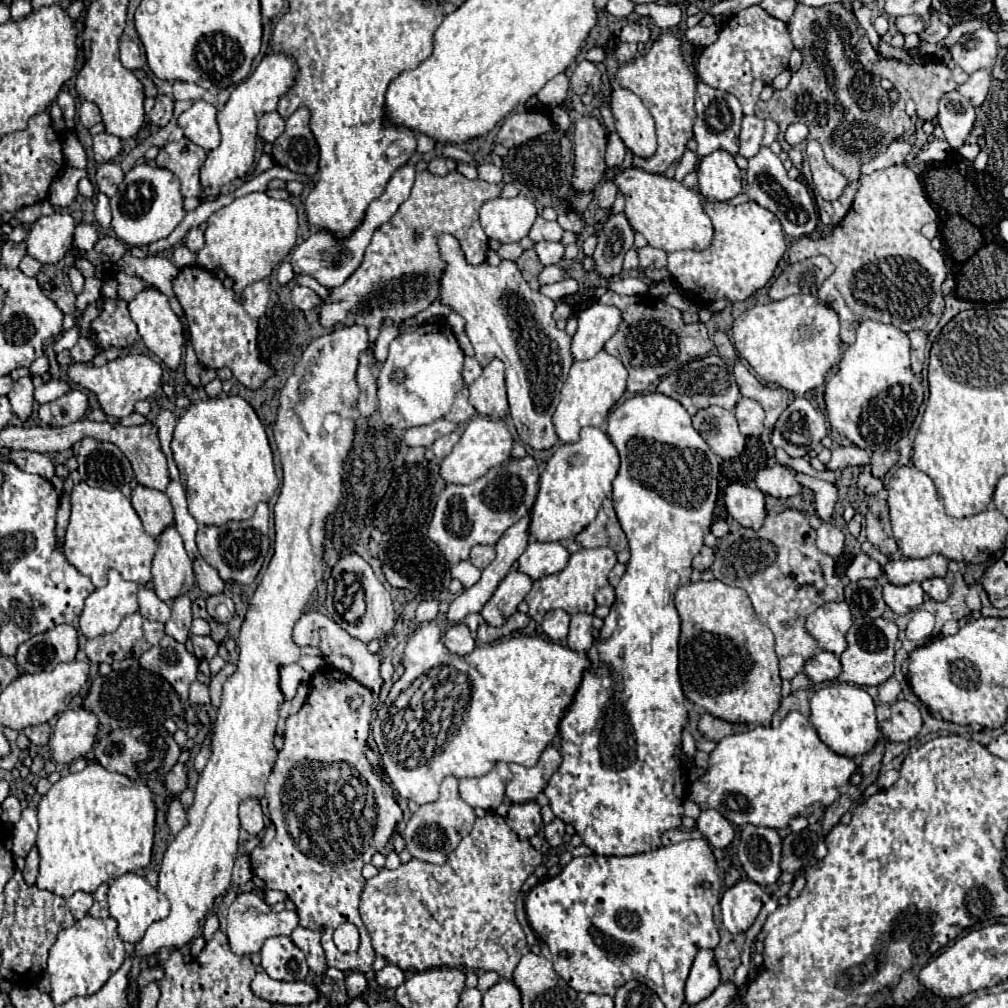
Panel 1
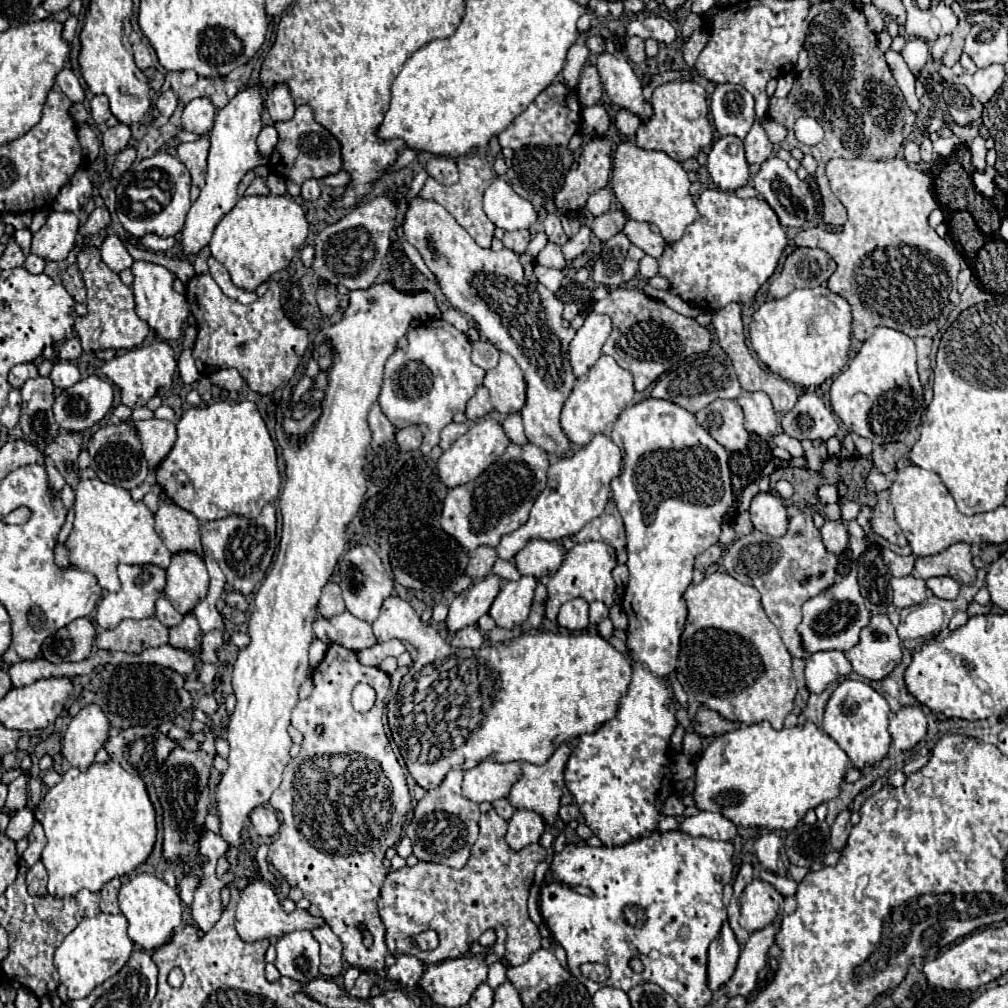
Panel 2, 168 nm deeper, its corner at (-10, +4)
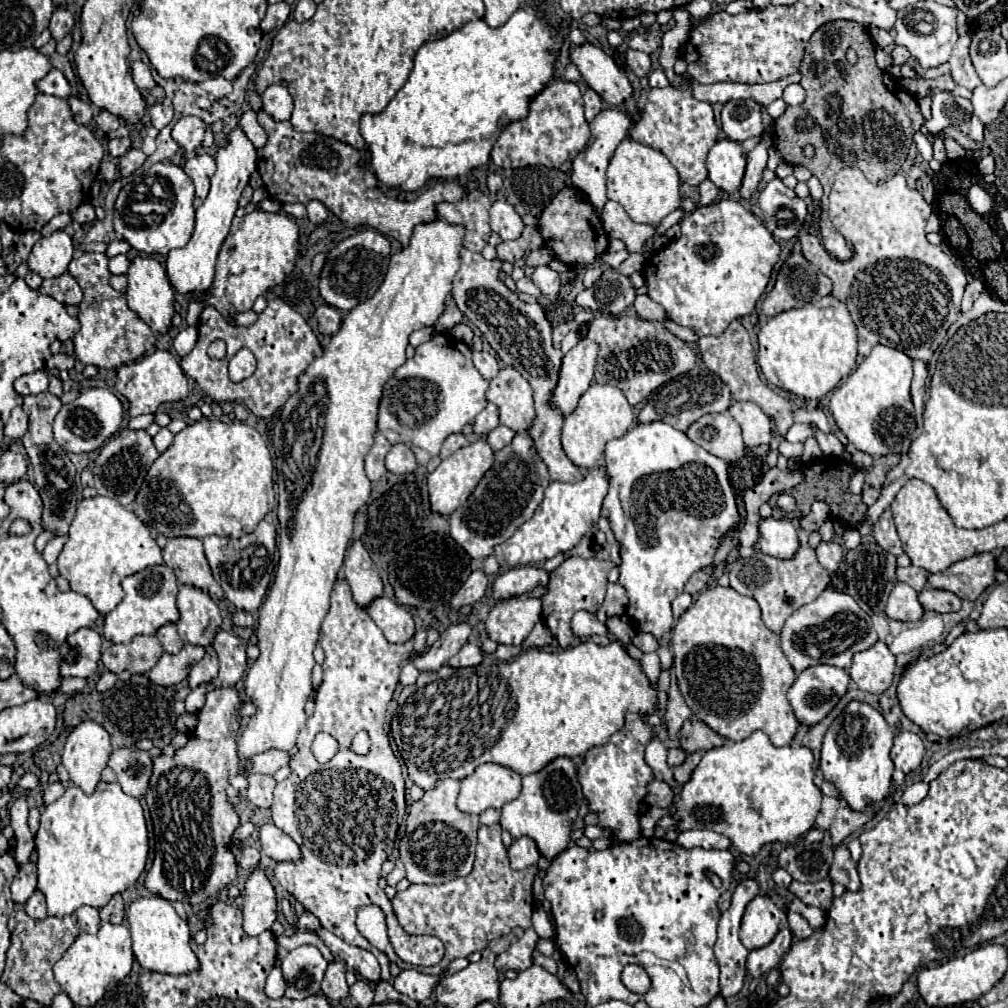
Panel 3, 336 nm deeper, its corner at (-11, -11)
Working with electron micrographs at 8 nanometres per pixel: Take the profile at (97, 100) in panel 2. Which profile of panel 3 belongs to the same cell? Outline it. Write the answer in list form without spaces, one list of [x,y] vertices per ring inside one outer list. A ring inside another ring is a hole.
[[[102,110],[100,112],[100,116],[98,116],[98,126],[100,126],[100,130],[102,132],[112,132],[112,130],[116,130],[122,122],[120,122],[120,118],[118,116],[114,116],[114,114],[110,114],[110,112],[106,112],[106,110]]]

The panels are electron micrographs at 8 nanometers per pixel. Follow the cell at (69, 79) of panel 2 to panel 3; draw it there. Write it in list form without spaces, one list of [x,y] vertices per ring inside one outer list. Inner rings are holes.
[[[50,68],[50,72],[36,82],[36,88],[38,88],[42,94],[52,94],[52,96],[58,96],[58,98],[68,98],[68,96],[72,94],[68,80],[66,80],[64,74],[62,74],[60,70],[56,70],[56,68]]]

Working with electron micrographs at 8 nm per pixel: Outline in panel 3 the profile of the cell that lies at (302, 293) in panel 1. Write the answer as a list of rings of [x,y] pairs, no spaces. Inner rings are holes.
[[[322,304],[316,310],[316,318],[318,318],[318,330],[324,336],[332,336],[340,328],[340,322],[342,322],[340,312],[328,304]]]

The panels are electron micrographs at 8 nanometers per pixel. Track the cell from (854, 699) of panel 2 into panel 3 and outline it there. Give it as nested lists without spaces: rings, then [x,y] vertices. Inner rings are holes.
[[[850,702],[828,728],[822,744],[820,770],[852,810],[864,812],[872,802],[880,802],[890,794],[894,772],[890,760],[892,738],[894,730],[886,724],[884,716],[866,702]]]

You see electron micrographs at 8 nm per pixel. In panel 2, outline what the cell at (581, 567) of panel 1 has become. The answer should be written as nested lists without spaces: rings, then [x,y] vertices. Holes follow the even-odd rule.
[[[585,541],[585,543],[577,543],[565,557],[563,565],[559,567],[559,571],[555,575],[543,577],[541,583],[547,587],[547,601],[545,601],[545,617],[549,621],[557,619],[559,613],[559,605],[581,597],[587,603],[593,601],[601,601],[607,607],[613,605],[613,591],[615,591],[616,583],[613,581],[613,567],[617,565],[615,559],[615,549],[603,541]]]

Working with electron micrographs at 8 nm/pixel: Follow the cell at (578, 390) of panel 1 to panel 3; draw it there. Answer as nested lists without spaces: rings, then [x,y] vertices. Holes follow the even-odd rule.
[[[592,384],[580,398],[576,410],[564,420],[562,426],[562,448],[566,456],[584,470],[590,470],[596,466],[596,462],[604,454],[606,442],[624,436],[628,428],[634,426],[634,412],[628,404],[626,396],[616,386],[600,386]]]

